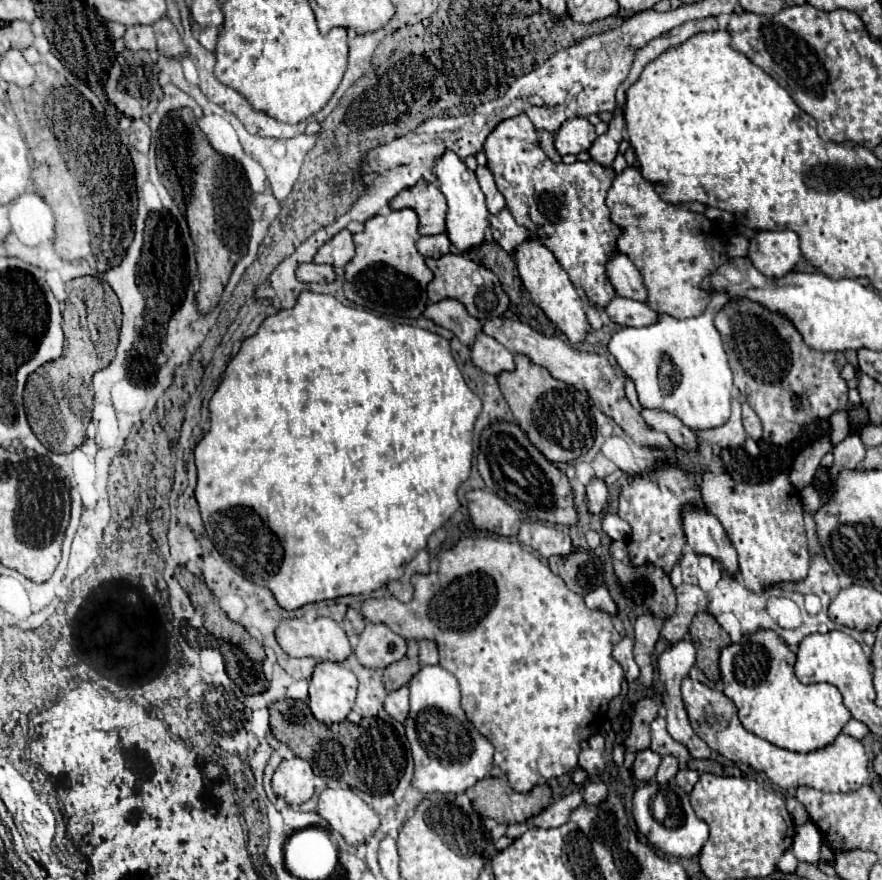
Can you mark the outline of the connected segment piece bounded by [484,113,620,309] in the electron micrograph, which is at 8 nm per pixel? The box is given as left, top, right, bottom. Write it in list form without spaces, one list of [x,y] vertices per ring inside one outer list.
[[[524,113],[504,119],[488,135],[484,153],[488,157],[488,169],[514,219],[528,229],[530,237],[548,245],[560,265],[568,271],[572,283],[584,291],[592,305],[604,309],[604,305],[616,297],[606,275],[606,263],[616,253],[620,229],[612,223],[604,203],[616,177],[614,169],[598,165],[596,161],[576,161],[572,165],[550,161],[540,149],[538,131]]]

